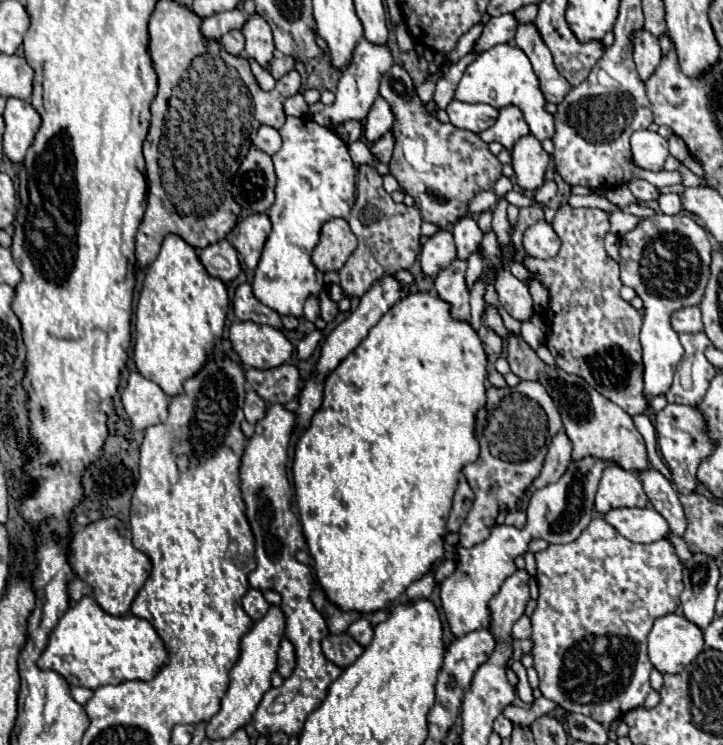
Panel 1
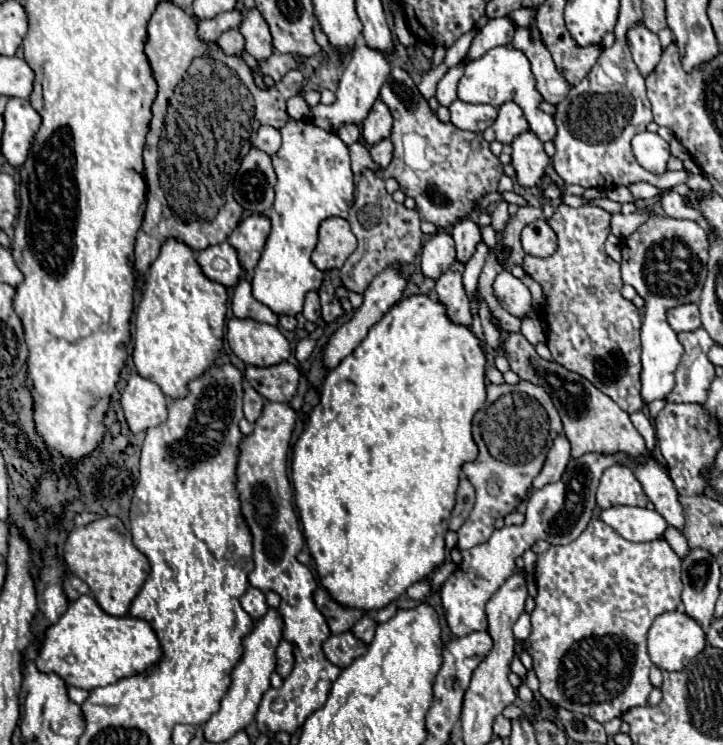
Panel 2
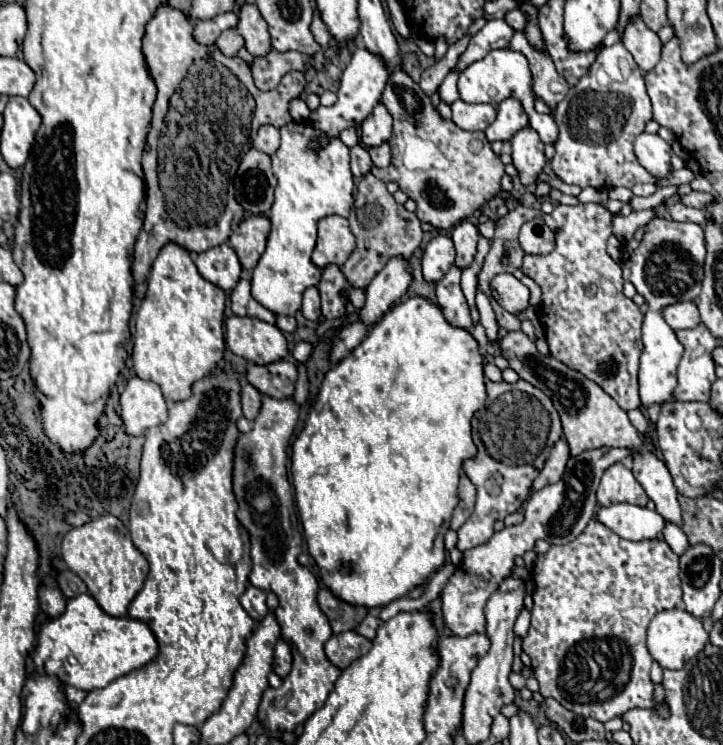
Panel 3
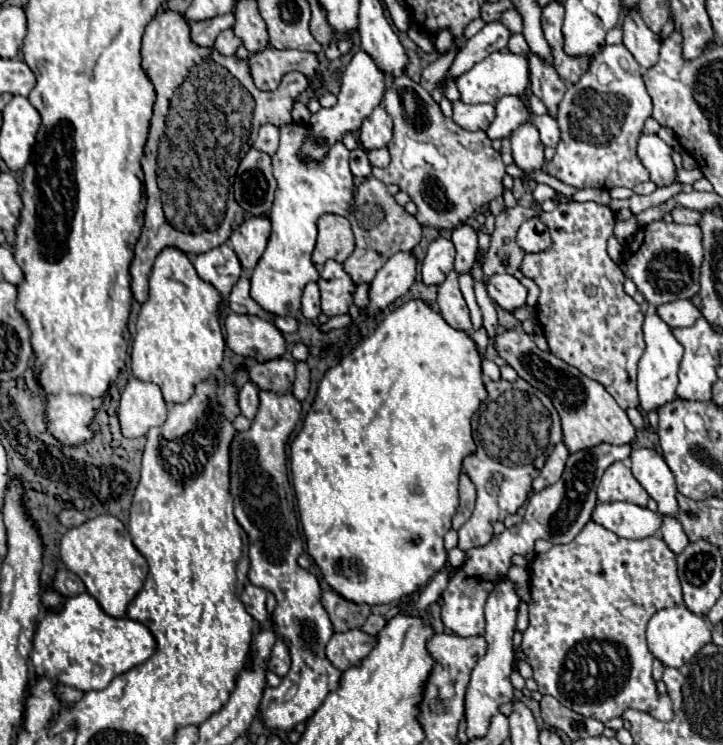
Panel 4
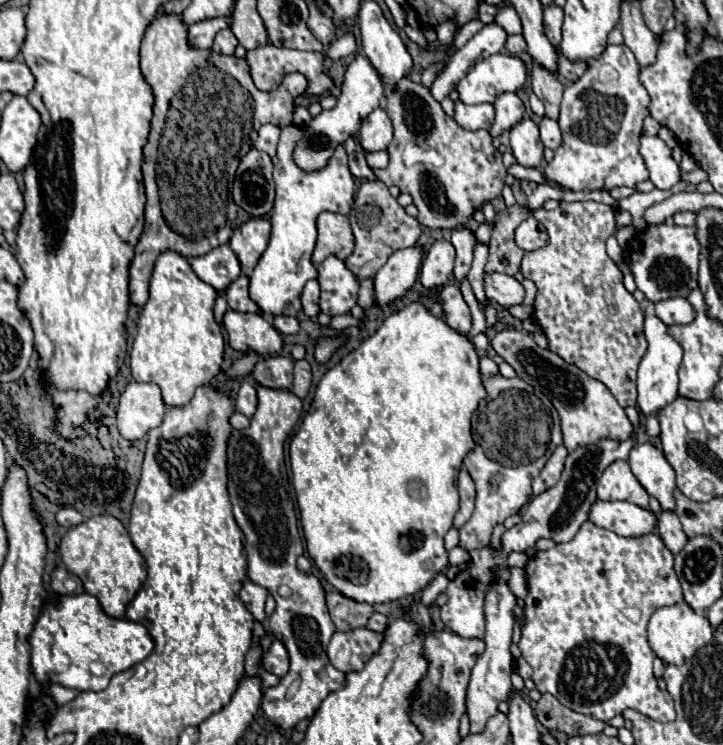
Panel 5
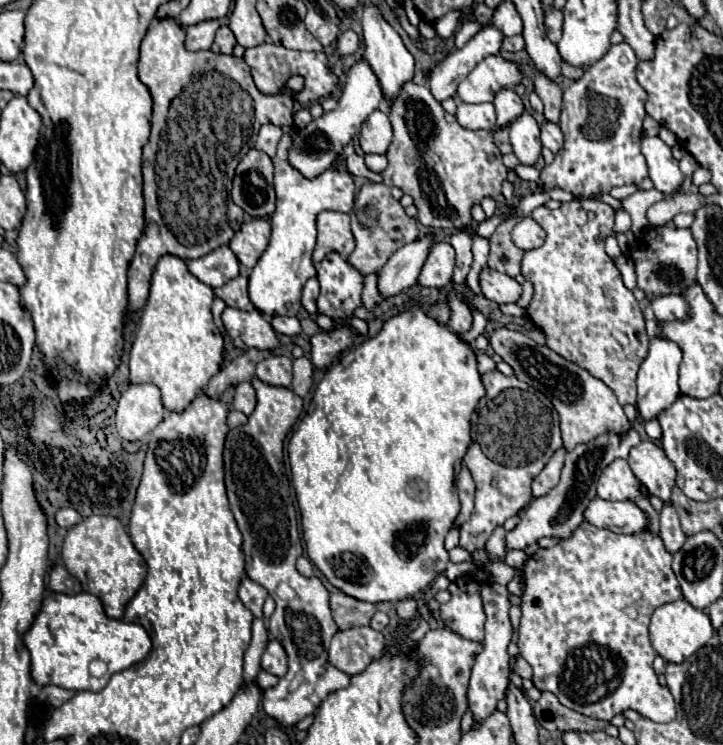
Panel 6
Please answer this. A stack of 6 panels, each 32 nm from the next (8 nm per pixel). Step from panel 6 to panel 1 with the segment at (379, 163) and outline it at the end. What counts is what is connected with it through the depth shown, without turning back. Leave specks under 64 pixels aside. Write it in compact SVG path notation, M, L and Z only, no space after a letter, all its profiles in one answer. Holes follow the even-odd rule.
M392 134L382 136L378 142L374 142L374 144L370 146L370 152L374 154L374 158L378 158L382 164L388 164L388 162L390 162L392 150L394 150L394 140L392 140Z

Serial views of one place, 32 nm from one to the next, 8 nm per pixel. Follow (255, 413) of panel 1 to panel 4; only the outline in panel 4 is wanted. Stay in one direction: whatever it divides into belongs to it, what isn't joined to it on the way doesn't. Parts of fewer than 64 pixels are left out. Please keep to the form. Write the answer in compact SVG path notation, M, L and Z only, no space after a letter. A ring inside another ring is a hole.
M246 382L240 392L238 392L238 406L240 406L240 412L252 420L256 416L256 410L258 410L258 388L252 384L252 382Z

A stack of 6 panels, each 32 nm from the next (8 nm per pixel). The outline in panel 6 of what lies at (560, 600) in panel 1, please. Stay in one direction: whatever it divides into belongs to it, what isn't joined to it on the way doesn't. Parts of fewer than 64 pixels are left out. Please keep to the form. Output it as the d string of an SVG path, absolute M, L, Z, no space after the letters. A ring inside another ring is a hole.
M588 522L580 524L580 528L576 528L576 532L572 532L572 536L568 540L560 540L556 546L552 548L540 548L534 556L530 556L522 568L522 582L524 582L524 590L522 590L522 618L520 618L520 628L518 628L518 648L520 648L520 656L532 666L534 670L534 686L538 690L548 690L552 694L556 694L556 698L584 714L590 718L612 718L614 714L624 712L622 708L626 706L638 706L638 714L654 720L654 722L672 722L676 718L676 706L674 706L674 698L672 692L666 686L660 686L658 676L652 668L652 660L656 658L656 650L650 644L648 638L648 624L650 624L650 616L652 612L664 604L664 602L674 602L682 596L680 592L680 584L672 572L672 554L666 552L662 540L658 536L652 536L650 532L636 532L636 534L614 534L612 530L606 528L596 528Z

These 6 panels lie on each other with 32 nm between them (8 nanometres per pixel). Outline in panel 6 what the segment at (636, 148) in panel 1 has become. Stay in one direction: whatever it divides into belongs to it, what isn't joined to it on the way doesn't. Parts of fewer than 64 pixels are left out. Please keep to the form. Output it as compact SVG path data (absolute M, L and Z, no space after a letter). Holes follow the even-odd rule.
M658 136L642 138L642 154L648 162L650 178L654 188L664 194L676 194L684 182L684 174L678 168L678 160L672 156L670 146L666 146Z

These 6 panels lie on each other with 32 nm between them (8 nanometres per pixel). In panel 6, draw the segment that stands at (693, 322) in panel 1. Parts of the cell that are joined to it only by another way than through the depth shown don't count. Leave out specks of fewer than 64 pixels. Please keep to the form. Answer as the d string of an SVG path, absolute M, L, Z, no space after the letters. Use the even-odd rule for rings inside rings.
M654 296L650 300L658 320L684 320L688 316L688 304L682 296Z

